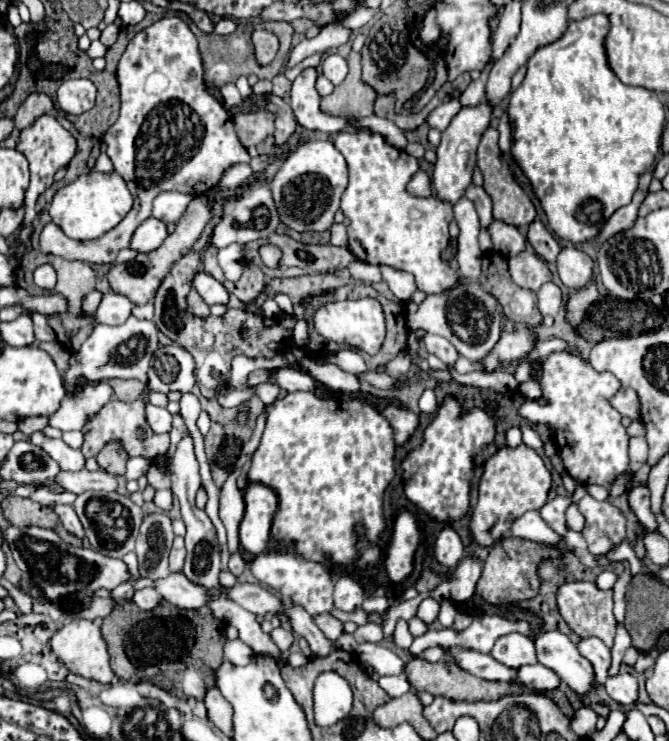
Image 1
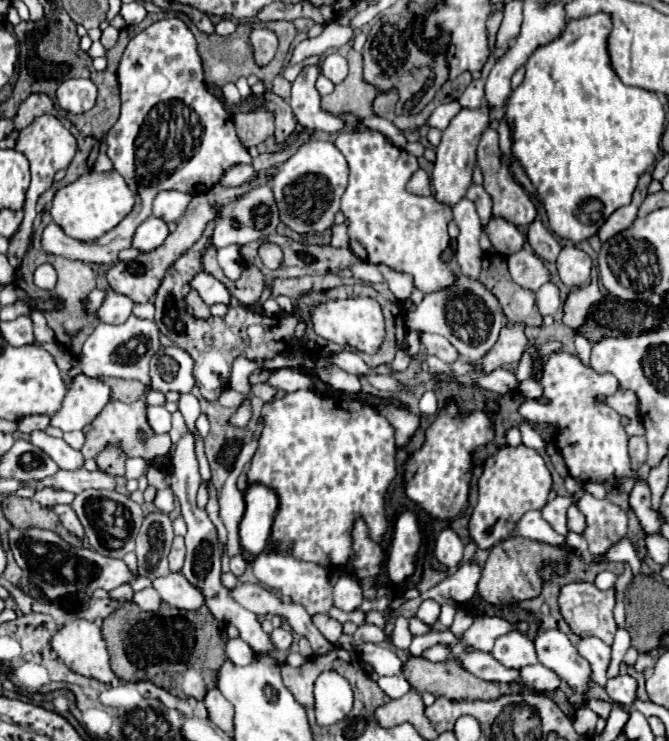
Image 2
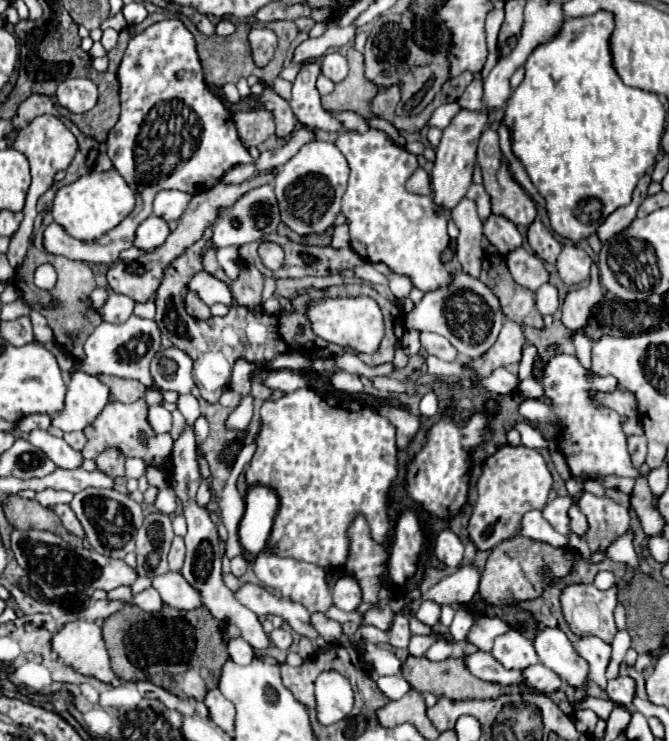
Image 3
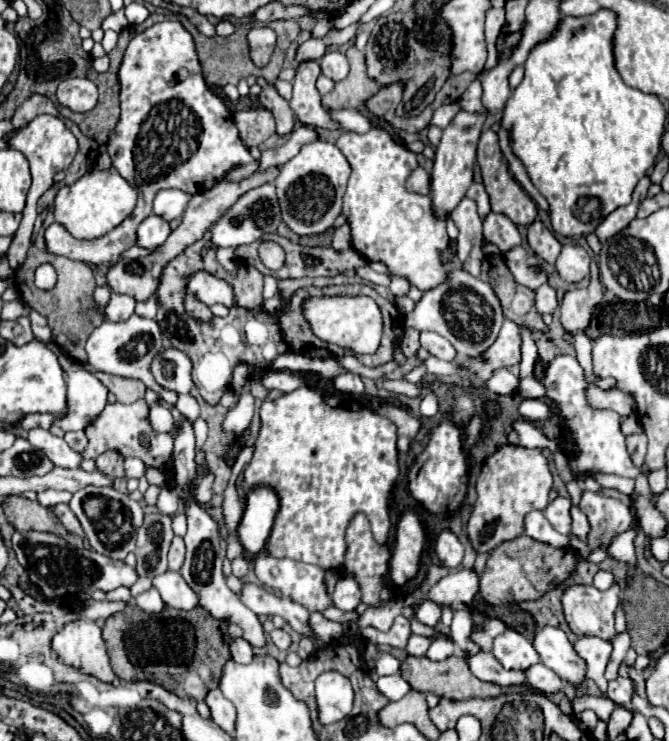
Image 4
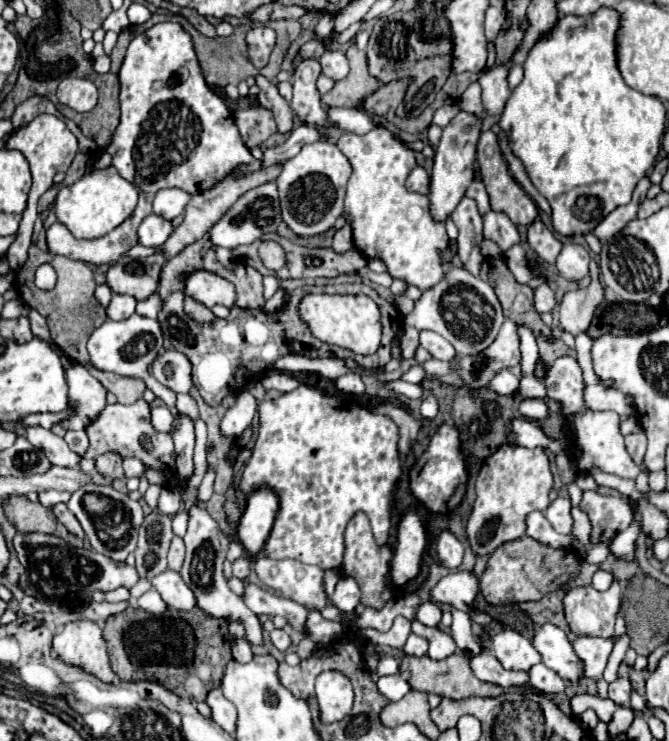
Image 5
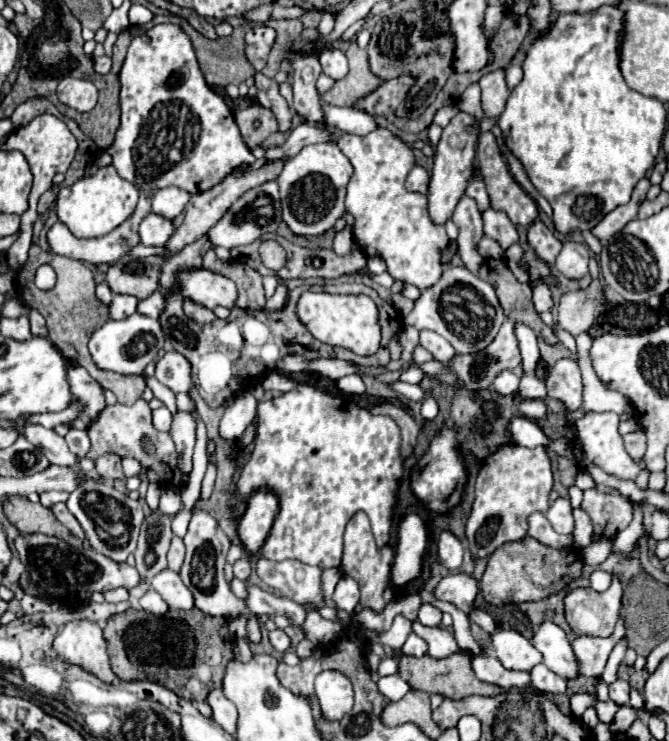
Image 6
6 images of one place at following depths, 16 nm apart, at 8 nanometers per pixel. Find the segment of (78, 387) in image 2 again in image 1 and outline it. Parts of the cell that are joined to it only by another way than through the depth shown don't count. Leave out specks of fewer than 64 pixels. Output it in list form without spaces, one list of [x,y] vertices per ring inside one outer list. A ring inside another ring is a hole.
[[[80,382],[76,392],[72,392],[68,398],[64,398],[64,416],[50,414],[48,426],[58,426],[62,432],[68,430],[82,430],[82,426],[110,400],[114,398],[114,390],[110,384],[102,382],[96,386],[90,386],[86,382]]]

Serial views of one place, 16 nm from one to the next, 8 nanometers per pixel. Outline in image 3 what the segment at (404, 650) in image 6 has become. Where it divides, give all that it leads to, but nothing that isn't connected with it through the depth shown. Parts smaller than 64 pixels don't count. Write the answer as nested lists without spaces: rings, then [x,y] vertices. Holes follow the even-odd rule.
[[[432,632],[432,634],[428,634],[428,636],[412,635],[408,652],[415,657],[423,656],[424,652],[426,652],[434,642],[438,642],[438,640],[444,640],[444,642],[450,642],[450,644],[456,642],[450,632]]]

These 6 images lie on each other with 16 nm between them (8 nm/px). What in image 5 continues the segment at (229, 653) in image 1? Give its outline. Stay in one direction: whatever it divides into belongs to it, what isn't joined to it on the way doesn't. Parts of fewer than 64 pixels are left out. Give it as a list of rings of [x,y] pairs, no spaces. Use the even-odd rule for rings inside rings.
[[[238,638],[232,642],[232,658],[240,664],[246,664],[252,660],[252,648],[244,638]]]

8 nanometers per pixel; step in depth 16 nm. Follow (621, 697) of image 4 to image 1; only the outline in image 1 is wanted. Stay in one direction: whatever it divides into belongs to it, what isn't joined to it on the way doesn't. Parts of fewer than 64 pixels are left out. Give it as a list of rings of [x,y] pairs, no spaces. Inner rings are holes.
[[[632,674],[608,676],[604,688],[620,704],[630,706],[630,704],[634,704],[638,700],[638,680]]]

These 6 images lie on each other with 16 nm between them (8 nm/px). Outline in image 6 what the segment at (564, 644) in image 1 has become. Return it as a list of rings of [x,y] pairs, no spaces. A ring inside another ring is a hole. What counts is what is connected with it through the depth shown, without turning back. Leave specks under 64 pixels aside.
[[[544,622],[538,628],[534,628],[534,636],[530,642],[538,652],[542,652],[542,662],[552,672],[564,676],[566,680],[574,680],[580,676],[580,664],[562,628],[558,628],[552,622]]]

